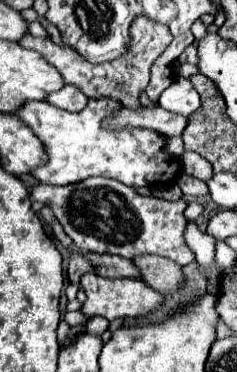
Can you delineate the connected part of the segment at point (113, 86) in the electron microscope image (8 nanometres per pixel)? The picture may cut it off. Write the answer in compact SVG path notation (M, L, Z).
M145 16L135 18L131 26L131 48L127 54L119 56L117 60L105 62L105 64L89 64L85 58L75 54L69 46L57 46L51 38L35 38L31 34L25 34L19 44L23 48L31 48L39 52L51 66L57 68L57 72L63 76L65 84L73 84L81 88L89 98L113 98L125 106L139 104L139 92L147 88L149 84L149 70L155 58L165 50L165 46L171 42L171 34L163 24L155 24Z

